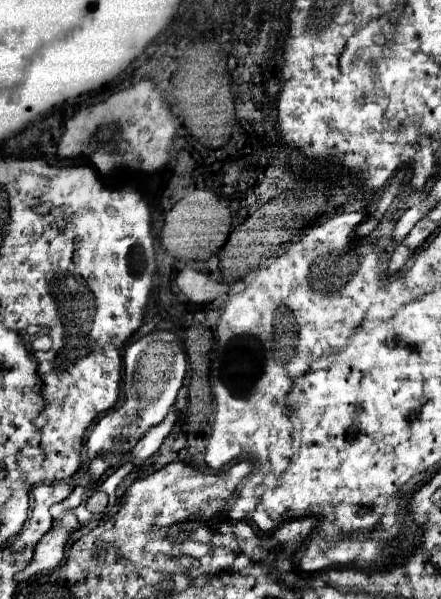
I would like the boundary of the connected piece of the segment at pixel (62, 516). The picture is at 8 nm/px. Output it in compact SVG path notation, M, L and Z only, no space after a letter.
M70 501L62 503L58 507L58 515L54 515L56 517L54 529L50 529L40 539L40 545L36 545L36 553L34 553L32 561L28 563L26 569L22 569L22 573L16 575L16 581L26 581L40 571L52 571L60 565L60 561L64 557L66 541L70 539L72 531L80 529L80 523L72 515L72 509L74 509L74 503L70 505Z

